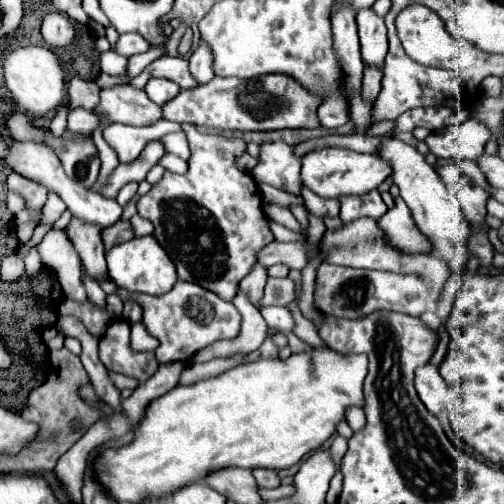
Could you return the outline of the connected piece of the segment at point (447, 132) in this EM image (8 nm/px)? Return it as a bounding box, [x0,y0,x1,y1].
[425,119,489,159]

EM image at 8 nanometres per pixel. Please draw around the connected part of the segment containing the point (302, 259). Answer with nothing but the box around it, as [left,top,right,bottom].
[257,241,309,271]

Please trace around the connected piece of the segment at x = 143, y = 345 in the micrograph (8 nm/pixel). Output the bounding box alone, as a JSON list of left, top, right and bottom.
[131,321,159,351]

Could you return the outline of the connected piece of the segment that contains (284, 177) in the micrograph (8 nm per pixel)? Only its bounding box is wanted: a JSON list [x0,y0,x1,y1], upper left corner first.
[251,141,301,195]

